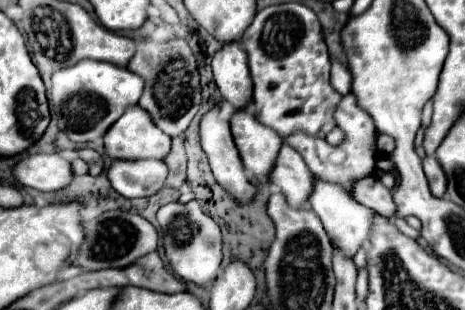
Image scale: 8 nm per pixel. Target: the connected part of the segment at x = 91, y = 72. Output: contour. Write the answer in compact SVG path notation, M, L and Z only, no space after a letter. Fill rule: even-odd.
M80 60L70 68L56 70L52 74L52 90L50 90L50 112L58 120L58 128L72 142L92 142L102 138L102 134L124 114L126 106L138 104L142 96L144 82L138 74L128 68L98 62L98 60Z

